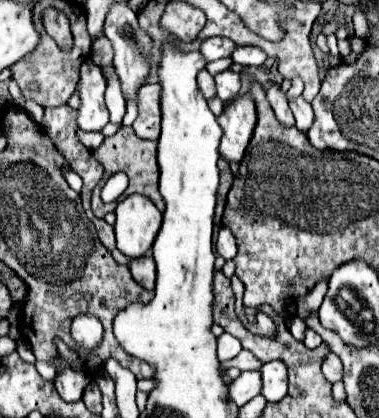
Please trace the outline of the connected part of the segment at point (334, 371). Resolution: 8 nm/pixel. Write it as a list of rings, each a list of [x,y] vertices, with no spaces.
[[[330,352],[330,354],[324,358],[322,372],[324,372],[324,376],[326,376],[328,382],[332,382],[332,384],[340,382],[340,380],[342,380],[342,364],[340,364],[340,358]]]

